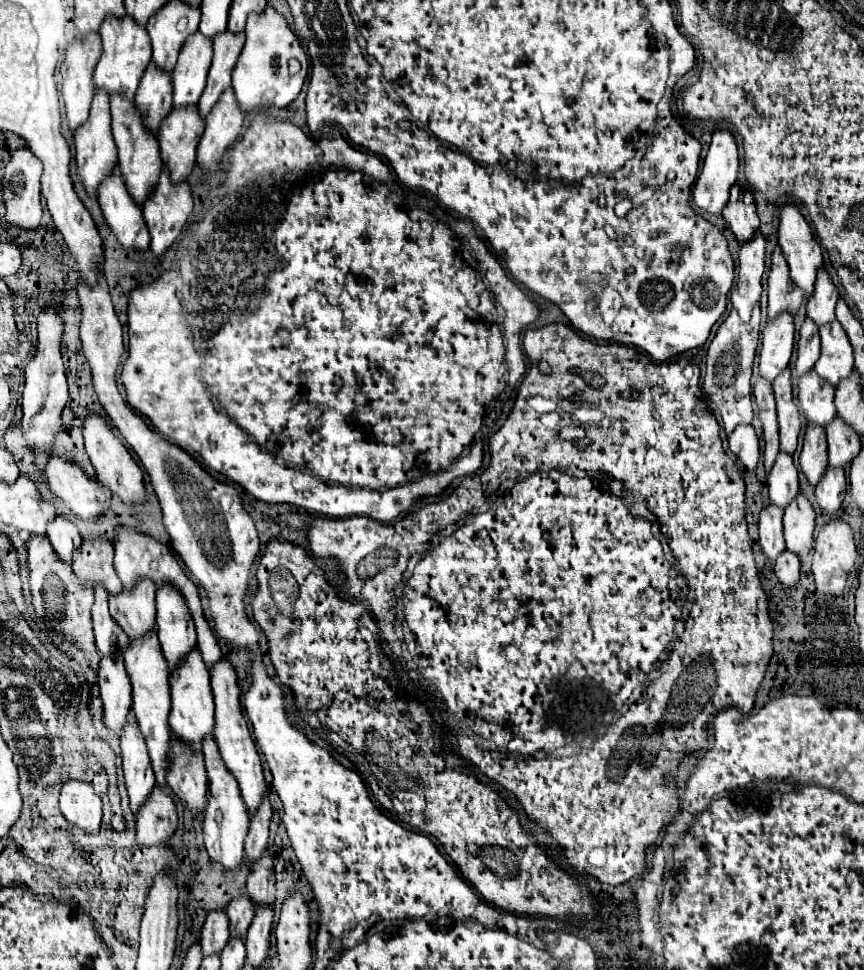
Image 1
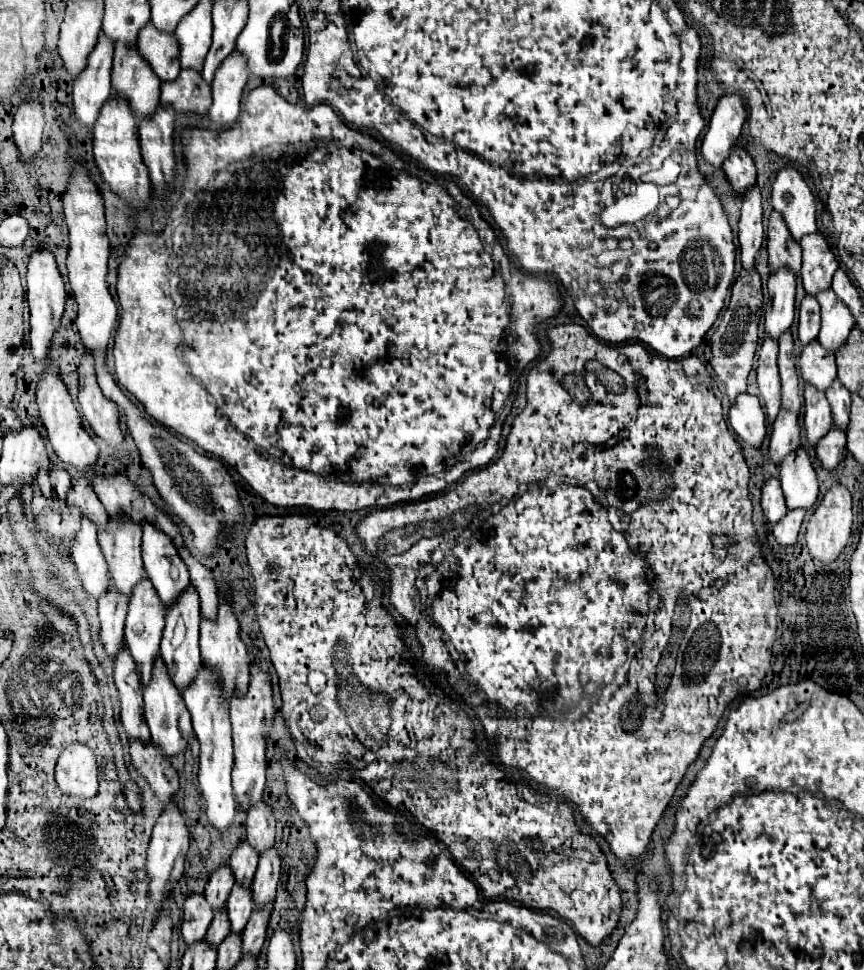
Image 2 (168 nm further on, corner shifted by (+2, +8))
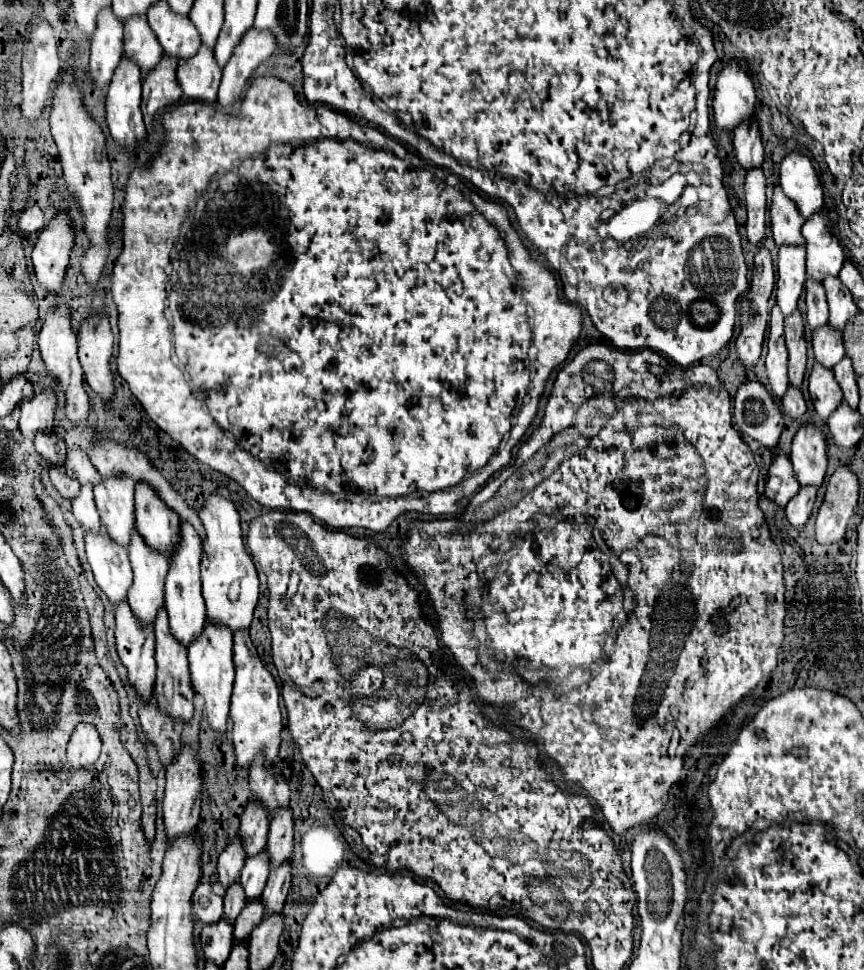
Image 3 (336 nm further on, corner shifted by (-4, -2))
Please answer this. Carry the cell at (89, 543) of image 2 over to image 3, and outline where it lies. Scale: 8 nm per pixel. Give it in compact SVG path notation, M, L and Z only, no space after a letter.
M91 484L81 486L79 496L75 496L71 500L71 506L73 506L73 514L83 524L83 530L99 530L101 528L99 512L93 502L93 486Z

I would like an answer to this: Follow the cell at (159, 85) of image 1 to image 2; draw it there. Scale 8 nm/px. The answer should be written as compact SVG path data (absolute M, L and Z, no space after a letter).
M147 24L139 34L137 50L161 82L171 82L179 76L179 48L173 34L161 34L153 24Z

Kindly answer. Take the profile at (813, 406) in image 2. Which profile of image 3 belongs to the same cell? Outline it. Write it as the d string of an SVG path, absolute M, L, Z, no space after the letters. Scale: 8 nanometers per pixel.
M819 362L813 364L811 376L809 376L809 394L811 394L813 406L815 406L821 420L827 420L831 416L831 412L843 400L843 394L839 390L839 382L835 382L833 370L819 366Z

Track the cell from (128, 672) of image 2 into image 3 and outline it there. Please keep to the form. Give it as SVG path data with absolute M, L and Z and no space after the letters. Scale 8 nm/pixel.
M119 602L119 606L115 606L115 620L117 654L127 666L129 680L139 698L147 700L155 684L155 634L153 630L139 630L129 602Z

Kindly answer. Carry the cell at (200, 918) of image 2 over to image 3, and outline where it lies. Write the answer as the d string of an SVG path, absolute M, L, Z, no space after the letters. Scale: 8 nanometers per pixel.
M201 882L193 894L193 916L203 924L213 924L223 918L225 890L219 882Z

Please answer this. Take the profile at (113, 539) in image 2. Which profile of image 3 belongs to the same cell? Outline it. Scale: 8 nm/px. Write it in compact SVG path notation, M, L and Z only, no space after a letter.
M103 478L93 486L95 504L101 514L101 522L109 536L121 546L129 546L131 530L135 528L133 494L135 482L131 478Z

